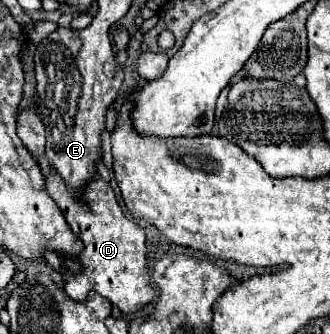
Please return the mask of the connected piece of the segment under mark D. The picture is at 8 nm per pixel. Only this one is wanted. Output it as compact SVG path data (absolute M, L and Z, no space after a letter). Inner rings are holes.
M56 172L46 178L46 190L50 198L60 206L72 232L76 232L76 236L84 242L84 250L78 256L84 272L78 276L64 276L66 294L76 302L84 302L88 292L98 292L114 306L118 306L122 314L134 314L150 304L156 292L152 288L148 270L146 234L132 218L126 218L108 182L104 182L100 176L92 180L92 186L84 190L86 206L76 204L76 198L72 198L72 192L68 190L68 186L64 186L64 182L60 182Z

